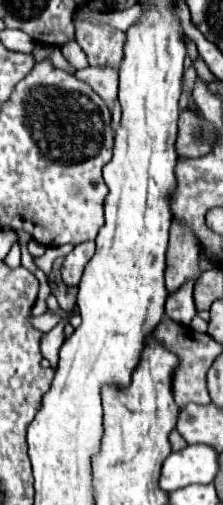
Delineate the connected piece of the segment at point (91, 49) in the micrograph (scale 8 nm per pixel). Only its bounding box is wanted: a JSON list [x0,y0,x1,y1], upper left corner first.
[75,20,125,66]

